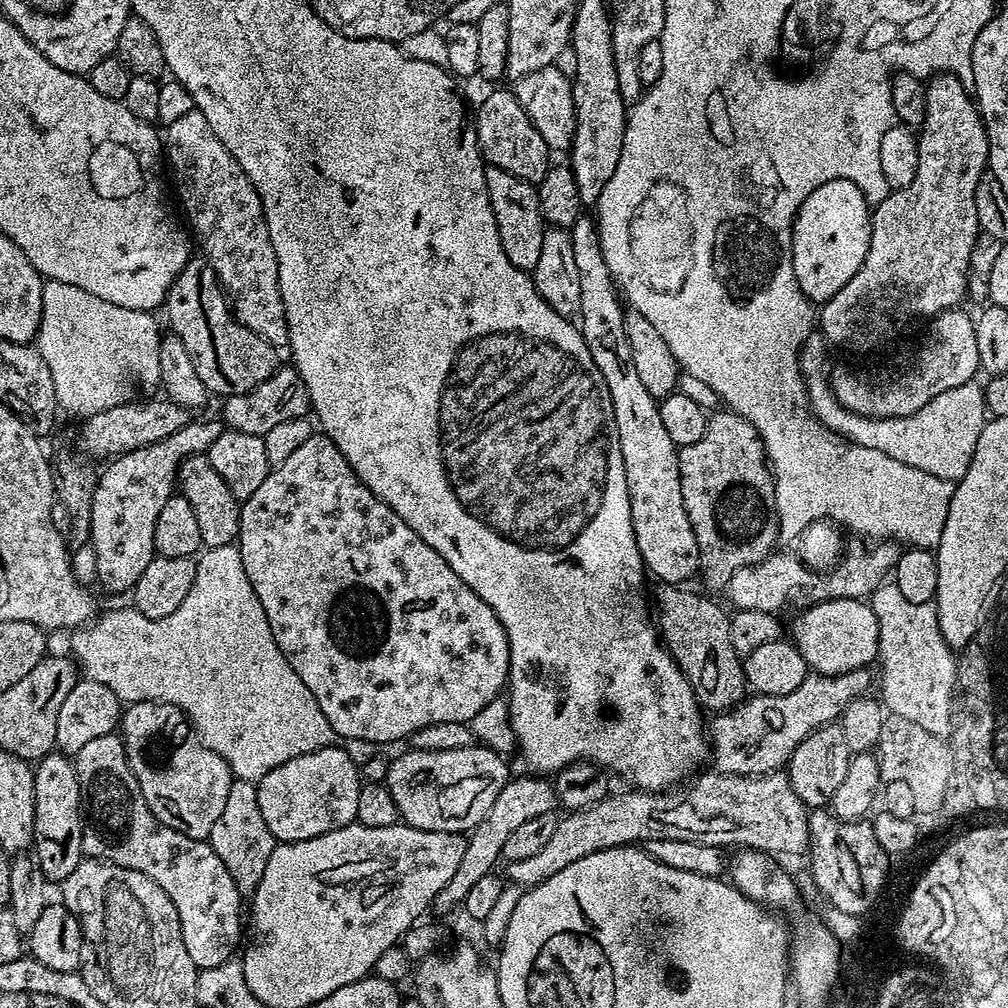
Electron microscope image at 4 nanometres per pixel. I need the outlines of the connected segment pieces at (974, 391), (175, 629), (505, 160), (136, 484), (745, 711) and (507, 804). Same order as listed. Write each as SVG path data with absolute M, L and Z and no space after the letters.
M813 334L804 343L800 357L800 372L804 375L804 389L808 394L810 408L822 426L846 438L851 444L866 446L866 450L874 450L878 454L887 454L898 462L906 462L906 466L914 466L914 470L934 474L934 478L953 482L963 478L966 466L970 466L970 458L974 458L978 434L982 434L986 423L984 390L979 383L954 386L954 390L946 390L938 394L938 398L930 398L922 410L914 410L914 414L909 416L879 420L873 416L854 414L846 410L842 402L838 402L829 373L824 373L824 360L820 357L823 348L826 348L824 337Z
M236 544L204 548L199 553L196 560L194 586L190 586L190 594L186 594L186 602L182 602L182 606L178 606L174 614L166 614L166 618L146 618L146 614L139 612L135 606L127 607L116 608L113 612L106 613L105 616L97 615L87 626L71 633L72 652L76 655L75 663L82 669L83 679L102 682L102 686L110 686L110 690L114 690L114 694L125 705L157 700L178 706L192 721L192 727L200 735L200 741L210 746L214 754L218 754L226 761L235 779L258 782L266 778L270 770L282 766L282 762L290 762L290 758L298 758L298 754L310 754L314 750L330 748L337 743L338 737L334 726L326 722L326 714L322 714L322 706L318 706L306 682L298 678L294 666L290 666L282 650L278 650L274 642L274 634L270 634L270 622L266 618L266 610L262 610L262 602L258 602L258 594L254 594L254 586L250 586L250 578L246 578L246 566L242 566L242 554Z
M515 91L492 92L480 104L474 120L476 145L485 165L501 168L526 182L539 186L550 167L550 151L526 110L519 104Z
M194 418L186 426L182 426L182 430L174 430L170 438L162 438L133 452L124 452L105 463L108 465L105 466L104 473L103 470L99 473L99 480L94 490L93 510L90 515L90 543L98 558L101 585L105 584L112 592L125 591L124 593L136 587L142 570L146 570L146 566L150 566L150 562L157 555L154 528L162 506L166 506L166 502L174 494L181 466L192 456L203 456L208 453L210 446L214 446L214 442L224 431L226 431L226 425L223 419L200 421Z
M863 668L841 676L810 674L798 690L785 696L749 695L739 706L711 717L710 760L725 776L760 776L781 771L794 750L823 724L839 721L844 707L873 687L874 676Z
M540 774L523 775L517 780L516 777L509 779L508 784L502 786L498 798L494 798L494 806L486 810L486 818L482 818L482 822L478 822L478 826L472 829L466 854L462 854L462 862L458 865L458 870L454 870L454 878L446 882L446 886L435 898L434 912L438 915L446 915L451 908L459 909L466 894L470 894L470 886L474 886L474 882L479 882L482 878L493 875L495 868L492 867L498 862L501 863L506 841L510 839L510 834L514 834L514 830L518 830L518 826L530 822L530 818L557 811L555 783Z

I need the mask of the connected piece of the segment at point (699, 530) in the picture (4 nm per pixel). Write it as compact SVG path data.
M731 410L713 411L708 417L706 434L702 434L702 438L694 442L694 446L679 449L679 453L682 502L690 518L694 538L698 538L698 576L699 579L704 579L705 586L709 588L705 589L709 593L723 593L738 570L765 560L778 544L780 520L776 517L776 484L772 480L772 470L768 467L768 455L764 452L764 443L760 440L758 430L754 430L754 426L746 422L746 418Z

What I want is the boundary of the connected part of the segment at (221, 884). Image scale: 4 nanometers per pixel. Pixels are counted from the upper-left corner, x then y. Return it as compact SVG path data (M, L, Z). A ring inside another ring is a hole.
M136 800L136 816L132 816L132 832L128 832L128 840L124 840L120 848L116 848L116 858L113 863L146 874L151 880L158 882L158 886L162 886L166 894L170 894L170 902L174 902L178 910L182 926L182 942L186 942L186 951L189 952L190 958L194 958L197 970L222 966L222 962L231 960L237 955L242 944L242 936L240 940L242 893L238 890L234 878L230 878L230 870L226 870L222 858L214 854L212 845L207 840L195 840L166 826L148 809L147 802L140 804L140 800Z

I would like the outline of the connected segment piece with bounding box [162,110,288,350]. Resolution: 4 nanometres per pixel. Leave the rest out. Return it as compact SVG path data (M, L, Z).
M193 110L193 112L191 112L191 113L190 113L190 114L185 114L185 116L183 116L183 118L177 118L177 119L176 119L176 121L175 121L175 122L170 122L170 123L169 123L169 124L168 124L168 125L167 125L167 126L166 126L166 127L165 127L165 128L164 128L164 129L163 129L163 132L162 132L162 152L163 152L163 155L164 155L164 156L165 156L165 157L166 157L166 164L167 164L167 167L168 167L168 168L169 168L169 169L170 169L170 176L171 176L171 179L172 179L172 176L173 176L173 178L174 178L174 179L176 179L176 192L177 192L177 194L178 194L178 195L180 195L180 204L181 204L181 206L182 206L182 207L184 207L184 212L185 212L185 214L186 214L186 215L188 215L188 220L189 220L189 221L188 221L188 220L187 220L187 223L188 223L188 224L189 224L189 225L190 225L190 228L191 228L191 224L190 224L190 223L192 223L192 228L193 228L193 229L192 229L192 228L191 228L191 231L192 231L192 232L193 232L193 233L194 233L194 236L195 236L195 232L194 232L194 231L196 231L196 236L197 236L197 237L196 237L196 236L195 236L195 239L196 239L196 240L197 240L197 241L198 241L198 244L199 244L199 240L198 240L198 239L200 239L200 244L201 244L201 246L202 246L202 247L204 247L204 252L202 252L202 256L203 256L203 259L205 259L205 260L207 260L207 262L208 262L208 265L210 265L210 267L212 267L212 268L213 268L213 270L215 270L215 271L216 271L216 279L217 279L217 280L219 280L219 281L220 281L220 283L221 283L221 285L222 285L222 287L223 287L223 289L224 289L224 291L225 291L225 293L227 293L227 295L228 295L228 296L229 296L229 297L231 297L231 300L230 300L230 307L231 307L231 309L232 309L232 311L233 311L233 313L234 313L234 315L235 315L235 318L236 318L236 320L237 320L237 322L238 322L238 323L240 323L240 324L241 324L241 325L242 325L242 326L246 326L246 327L247 327L247 328L249 328L249 329L250 329L250 330L254 330L254 334L258 334L258 338L262 338L262 339L263 339L263 340L265 340L265 341L266 341L266 342L270 342L270 346L271 346L271 347L272 347L272 348L275 348L275 349L277 349L277 350L284 350L284 349L287 349L287 348L288 348L288 323L287 323L287 322L286 322L286 310L285 310L285 309L284 309L284 307L283 307L283 306L282 306L282 290L281 290L281 289L280 289L280 287L279 287L279 286L278 286L278 258L277 258L277 257L276 257L276 255L275 255L275 254L274 254L274 246L273 246L273 245L272 245L272 243L271 243L271 242L270 242L270 230L269 230L269 229L268 229L268 227L267 227L267 226L266 226L266 218L265 218L265 217L264 217L264 211L263 211L263 210L262 210L262 202L261 202L261 201L260 201L260 199L259 199L259 198L258 198L258 190L254 190L254 186L253 186L253 185L252 185L252 183L251 183L251 182L250 182L250 178L249 178L249 177L248 177L248 176L247 176L247 174L245 174L245 173L244 173L244 171L243 171L243 170L242 170L242 166L238 166L238 162L234 162L234 158L233 158L233 157L232 157L232 155L231 155L231 154L230 154L230 150L226 150L226 146L222 146L222 142L218 142L218 134L214 134L214 130L210 130L210 122L206 122L206 118L205 118L205 116L204 116L204 115L203 115L203 114L201 114L201 113L200 113L200 112L198 112L198 111L195 111L195 110Z

